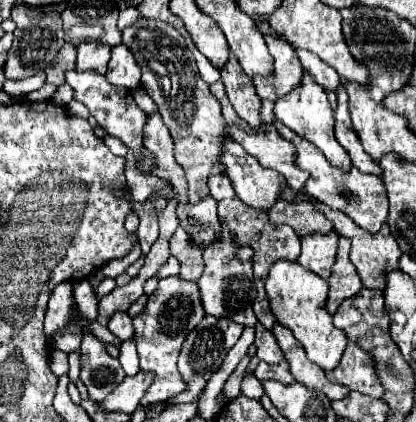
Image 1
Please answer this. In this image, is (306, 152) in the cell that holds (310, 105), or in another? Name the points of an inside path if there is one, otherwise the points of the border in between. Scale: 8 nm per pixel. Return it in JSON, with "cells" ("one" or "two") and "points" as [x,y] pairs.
{"cells":"two","points":[[276,119],[279,119],[288,129],[293,130],[299,136],[309,140],[311,144],[317,146],[335,168],[350,172],[353,167]]}

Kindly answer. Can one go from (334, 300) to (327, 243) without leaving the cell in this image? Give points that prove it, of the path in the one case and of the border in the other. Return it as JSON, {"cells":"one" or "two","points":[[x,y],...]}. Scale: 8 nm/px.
{"cells":"two","points":[[328,281],[328,279],[331,277],[333,266],[336,262],[336,253],[338,250],[338,241],[340,236]]}

